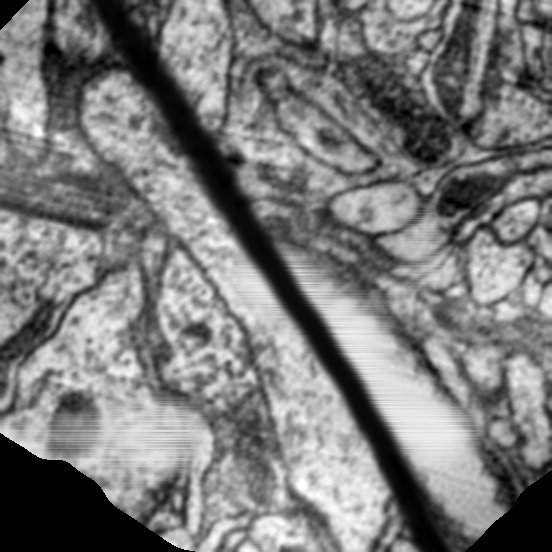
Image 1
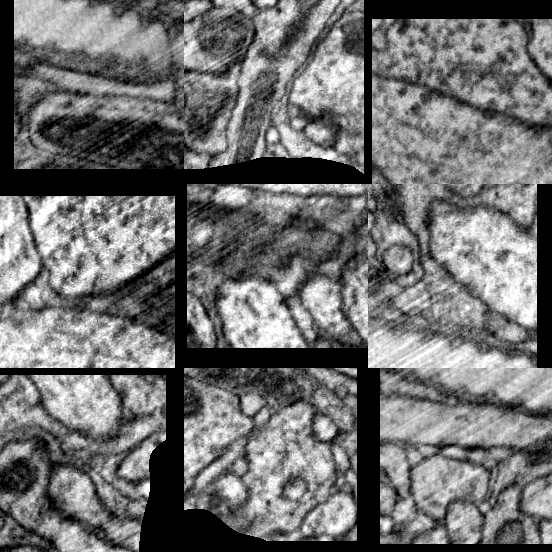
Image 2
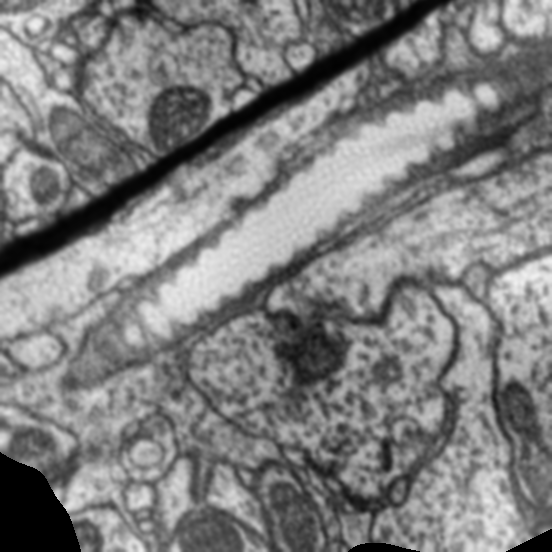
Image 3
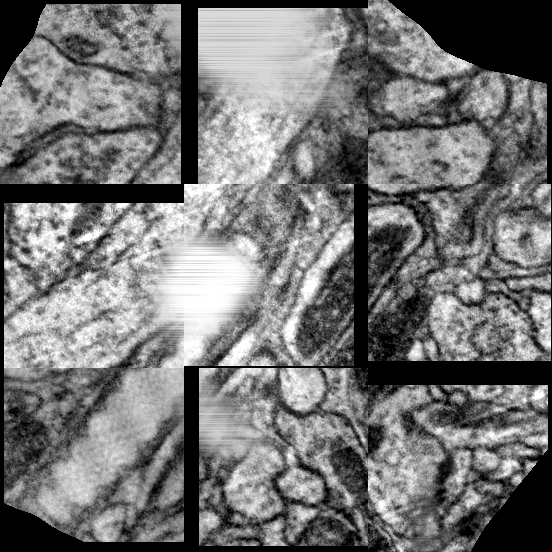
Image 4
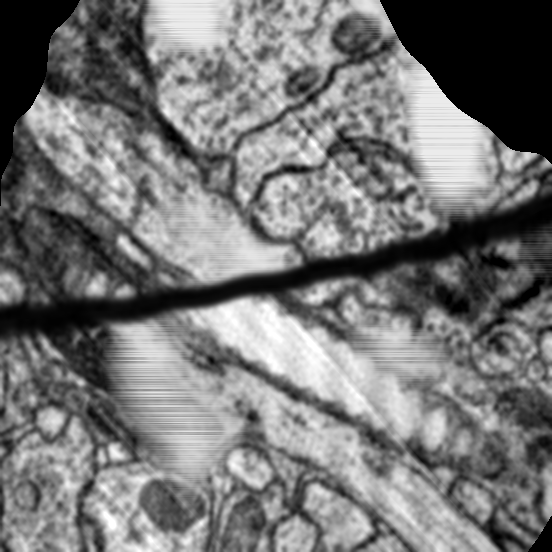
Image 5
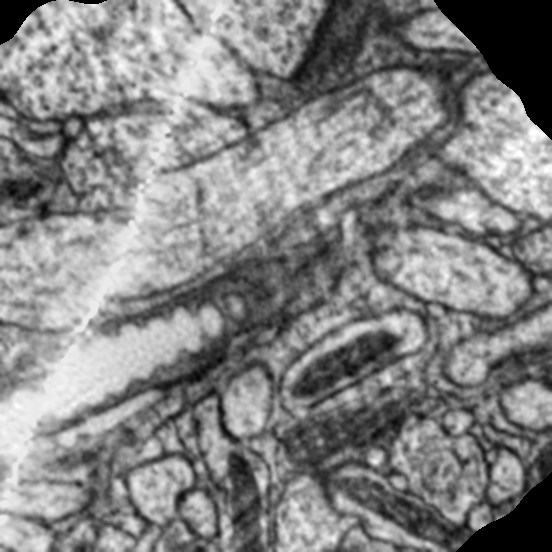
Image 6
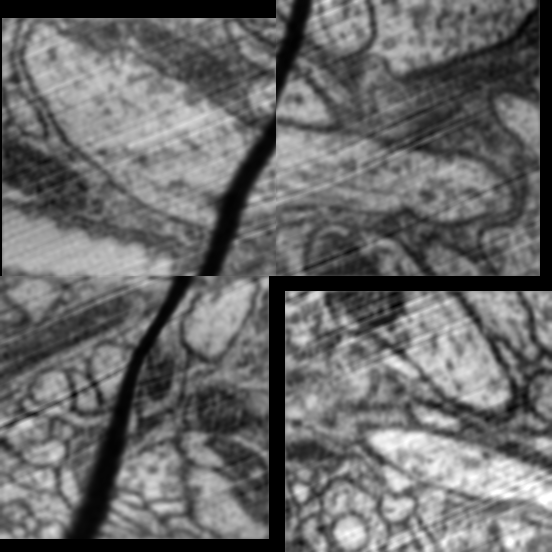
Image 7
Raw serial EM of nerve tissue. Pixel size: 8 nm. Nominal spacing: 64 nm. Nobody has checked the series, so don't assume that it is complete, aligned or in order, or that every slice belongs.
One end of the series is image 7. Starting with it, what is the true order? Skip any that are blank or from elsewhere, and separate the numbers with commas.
7, 1, 6, 4, 2, 5, 3

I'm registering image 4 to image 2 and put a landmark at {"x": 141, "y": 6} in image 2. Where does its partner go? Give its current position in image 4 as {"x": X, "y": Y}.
{"x": 227, "y": 222}

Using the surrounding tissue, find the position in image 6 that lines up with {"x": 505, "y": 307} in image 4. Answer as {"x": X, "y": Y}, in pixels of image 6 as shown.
{"x": 472, "y": 451}

